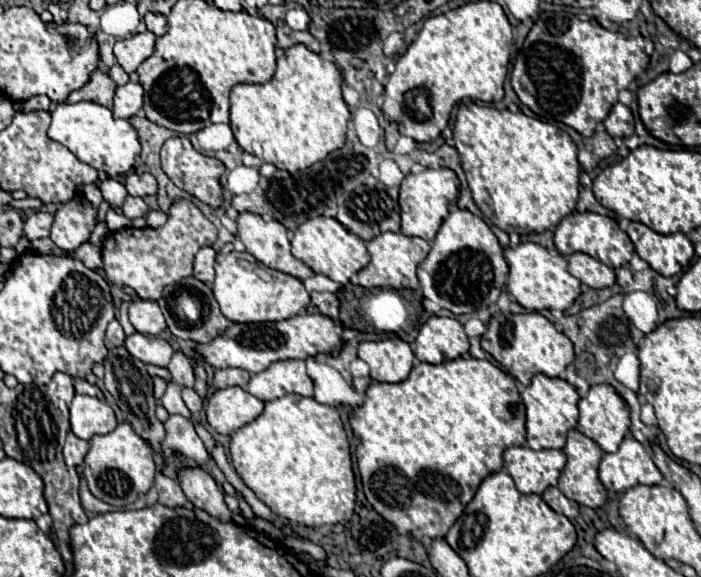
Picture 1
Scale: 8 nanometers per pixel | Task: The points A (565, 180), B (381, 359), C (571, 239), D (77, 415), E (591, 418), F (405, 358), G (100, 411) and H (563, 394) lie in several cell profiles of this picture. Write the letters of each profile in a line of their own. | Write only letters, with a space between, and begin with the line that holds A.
A
B F
C
D G
E
H

